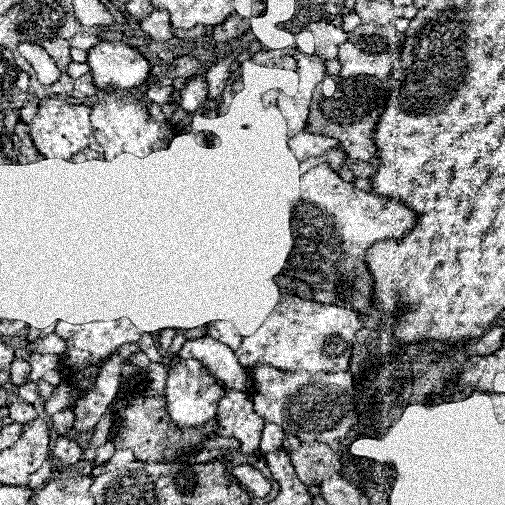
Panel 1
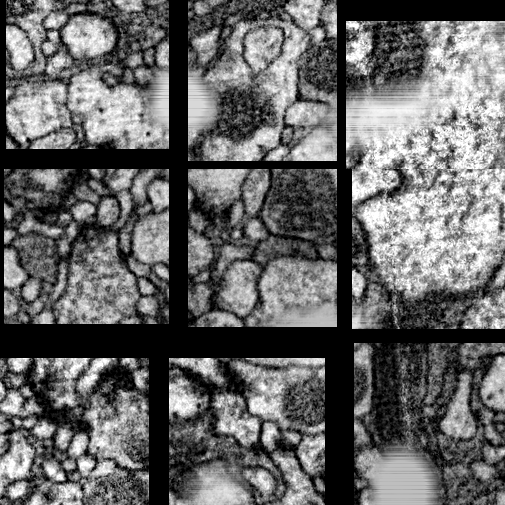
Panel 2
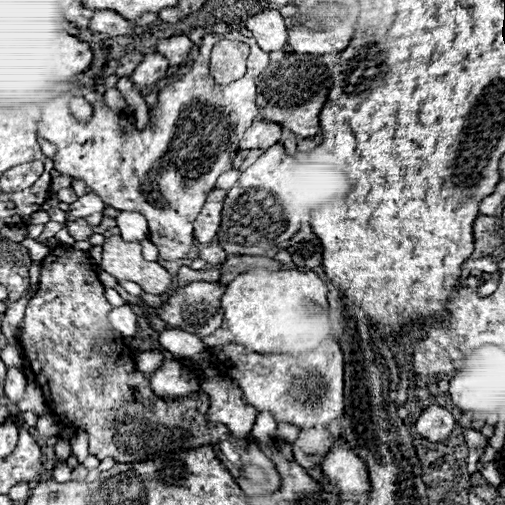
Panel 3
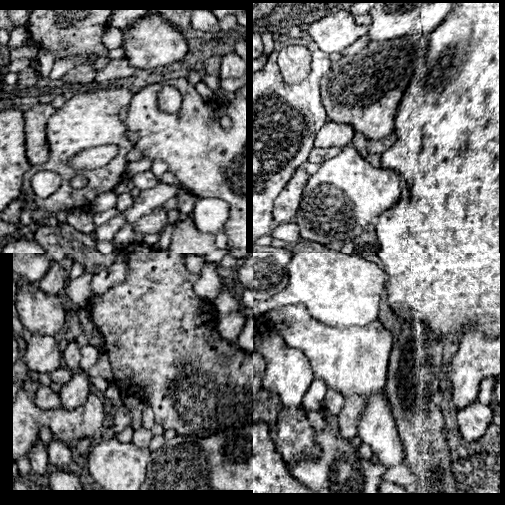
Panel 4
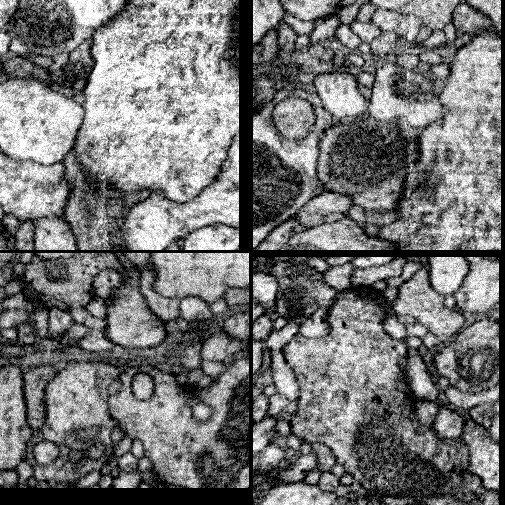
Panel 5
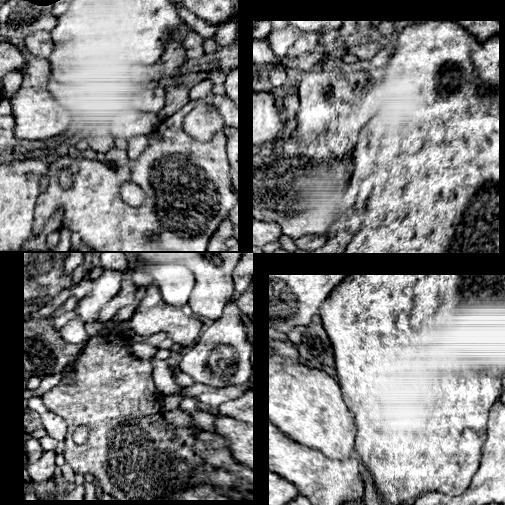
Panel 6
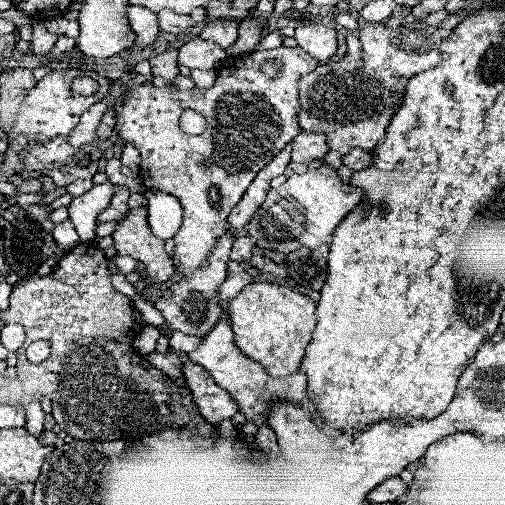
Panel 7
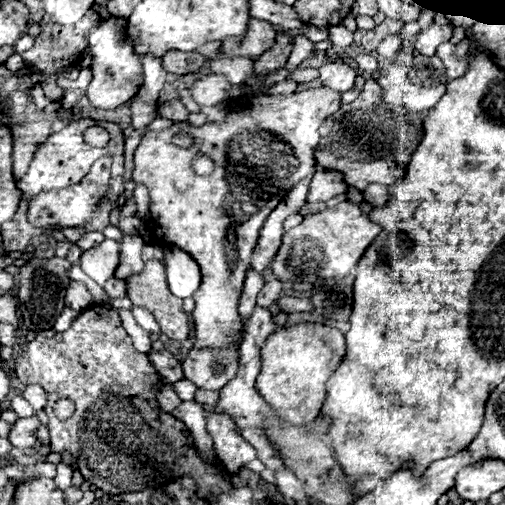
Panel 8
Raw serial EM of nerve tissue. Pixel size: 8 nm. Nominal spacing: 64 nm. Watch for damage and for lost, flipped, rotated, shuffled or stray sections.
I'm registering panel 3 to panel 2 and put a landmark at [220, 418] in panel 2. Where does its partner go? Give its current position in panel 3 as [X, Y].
[210, 408]

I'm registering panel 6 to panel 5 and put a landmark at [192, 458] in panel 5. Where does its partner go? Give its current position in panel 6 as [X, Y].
[136, 239]

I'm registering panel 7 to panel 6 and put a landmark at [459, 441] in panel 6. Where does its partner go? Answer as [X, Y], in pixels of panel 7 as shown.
[442, 367]

